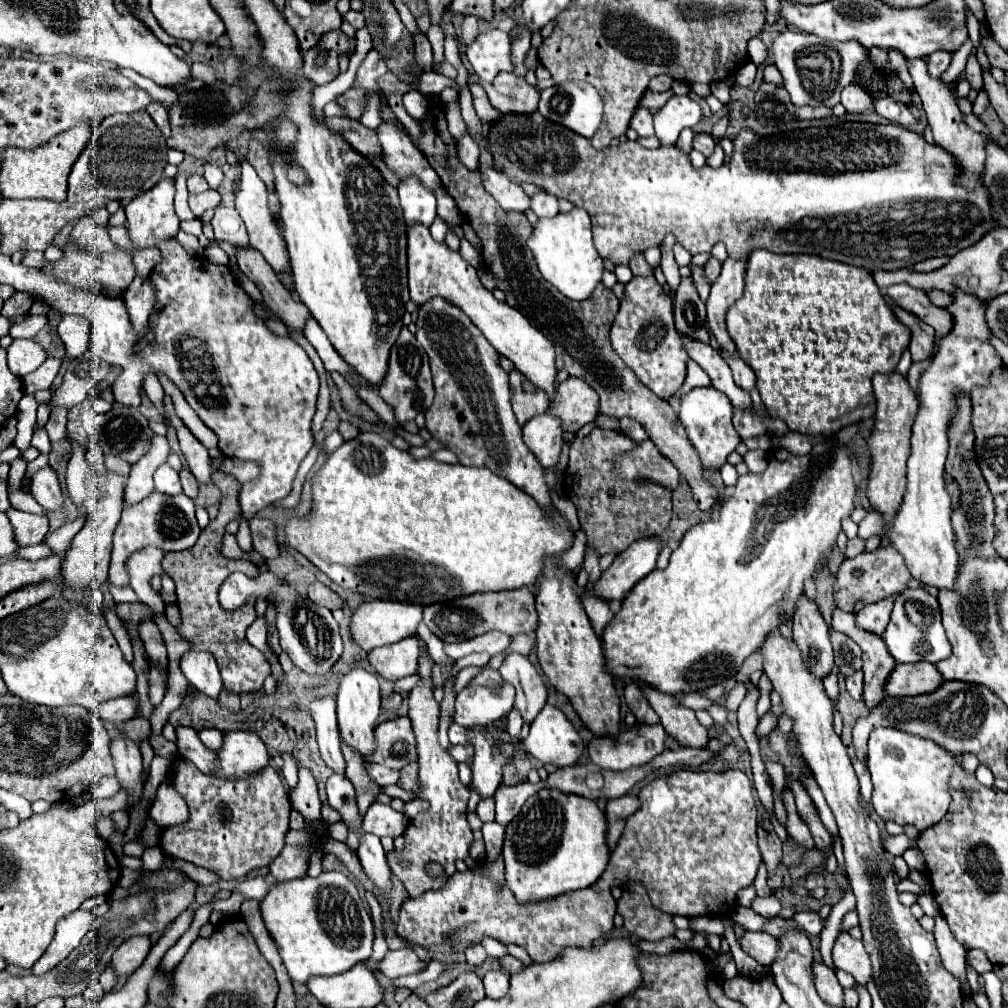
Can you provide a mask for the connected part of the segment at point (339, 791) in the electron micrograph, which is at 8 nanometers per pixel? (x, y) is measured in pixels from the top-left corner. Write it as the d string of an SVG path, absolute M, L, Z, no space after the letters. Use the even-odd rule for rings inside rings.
M330 775L326 781L326 793L328 793L328 803L342 813L342 821L350 825L350 829L358 829L362 817L358 815L356 809L356 791L350 779L344 775Z

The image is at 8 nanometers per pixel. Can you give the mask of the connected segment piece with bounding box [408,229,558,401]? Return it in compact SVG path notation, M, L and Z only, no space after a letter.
M428 229L408 231L408 287L410 299L418 305L436 295L454 301L454 305L460 307L482 331L482 335L494 345L494 349L500 355L512 359L516 369L554 401L558 391L558 367L552 343L538 329L534 329L518 309L498 301L492 291L482 287L476 269L468 265L458 251L450 251L444 243L436 243Z

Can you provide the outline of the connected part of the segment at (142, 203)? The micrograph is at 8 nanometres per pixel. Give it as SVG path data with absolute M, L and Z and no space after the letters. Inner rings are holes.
M162 179L154 189L134 197L126 205L126 229L134 247L156 247L164 239L174 239L180 231L180 219L174 213L174 179Z

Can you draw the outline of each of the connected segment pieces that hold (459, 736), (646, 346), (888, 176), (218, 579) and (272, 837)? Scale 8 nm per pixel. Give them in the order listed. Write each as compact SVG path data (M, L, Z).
M452 723L448 729L448 737L451 744L468 745L468 738L466 736L466 728L457 723Z
M632 277L626 285L620 311L610 329L610 341L626 367L660 399L670 399L682 387L688 355L676 337L672 301L654 277Z
M540 111L528 113L528 115L518 115L518 113L506 113L502 115L498 121L494 123L484 123L482 125L482 135L488 143L488 151L494 159L494 167L502 173L508 175L508 179L516 181L516 183L534 183L538 189L558 197L558 199L568 199L570 203L574 203L576 207L582 207L590 213L592 217L592 227L596 231L594 235L594 247L598 249L602 259L612 261L614 265L628 265L630 259L634 255L644 253L650 247L660 247L662 239L670 233L676 237L676 241L688 249L692 255L698 253L710 253L710 249L718 243L724 241L726 249L728 249L728 257L736 259L736 261L744 261L748 259L748 253L754 249L766 249L772 253L808 253L808 255L818 255L824 259L834 259L846 265L856 265L856 267L864 267L868 271L894 271L894 269L910 269L914 267L914 263L930 259L930 257L952 257L954 253L958 253L964 247L970 247L974 243L978 243L988 231L992 231L998 223L992 217L992 203L990 203L990 195L984 187L984 175L980 175L974 191L968 191L964 185L958 183L960 177L960 165L958 161L944 151L940 145L930 145L926 143L926 139L914 131L908 131L900 125L874 125L874 123L838 123L834 127L808 127L802 131L790 131L786 135L772 135L772 137L764 137L754 133L752 129L742 129L736 139L734 139L734 153L730 157L730 163L724 163L722 167L714 169L710 165L704 167L694 167L688 153L684 153L676 143L672 145L662 145L658 149L644 149L638 141L626 141L620 143L616 149L608 147L604 151L596 151L590 143L590 139L574 133L572 129L564 129L564 125L560 123L552 123L548 119L544 119L540 115Z
M216 473L216 485L224 493L224 501L220 505L220 513L216 521L210 521L210 525L200 533L200 539L196 541L192 549L166 553L162 559L162 569L176 583L176 599L178 599L180 617L182 617L176 631L180 633L182 639L190 643L192 651L214 653L224 689L230 693L242 695L242 693L254 693L262 689L266 677L270 675L270 665L266 657L256 647L252 647L246 639L246 629L256 621L254 601L248 601L248 605L242 605L240 609L232 613L220 609L220 603L218 603L218 589L230 573L242 571L246 575L256 575L258 569L250 561L242 561L242 559L234 561L234 559L224 559L220 555L220 541L224 535L224 527L228 521L232 521L240 513L240 505L238 505L240 485L236 485L232 477L226 477L222 473Z
M180 757L170 767L168 779L190 809L186 823L160 833L160 849L168 857L210 869L222 879L240 879L254 869L266 867L284 847L290 799L280 775L270 765L252 777L218 779L204 775L192 761Z

